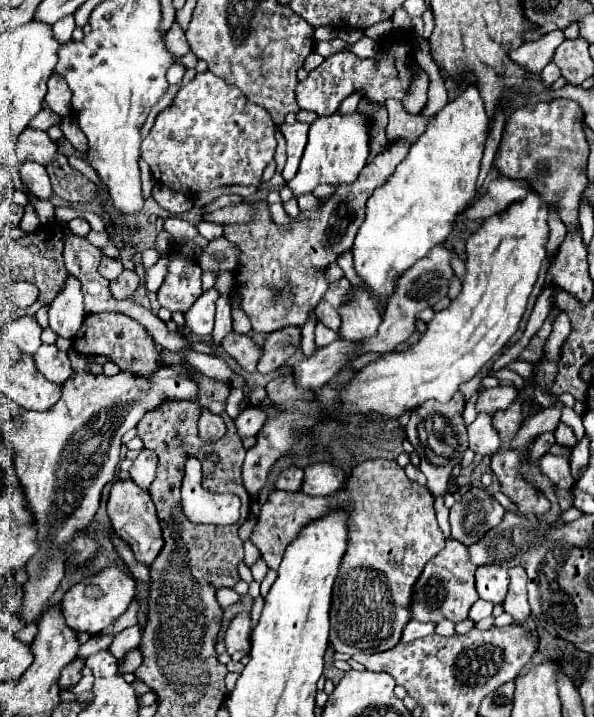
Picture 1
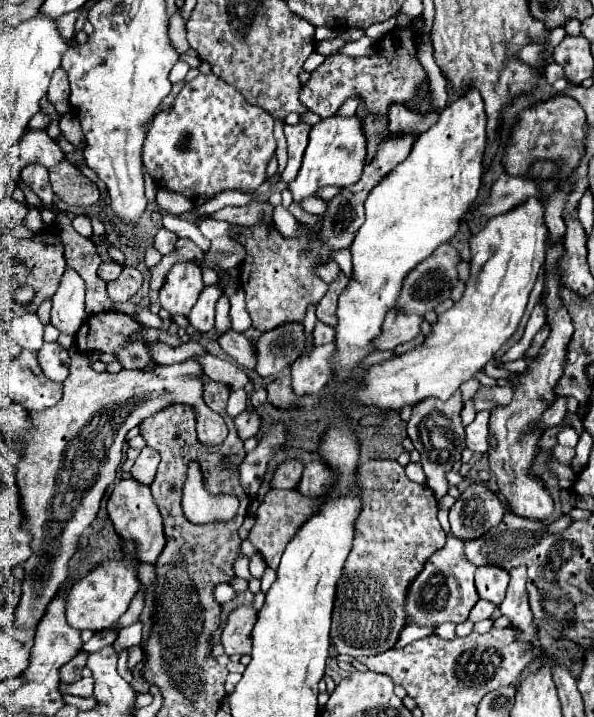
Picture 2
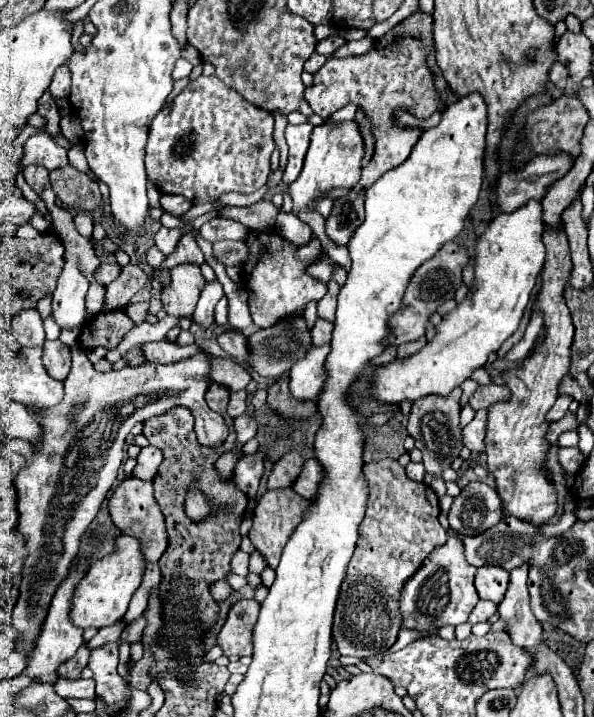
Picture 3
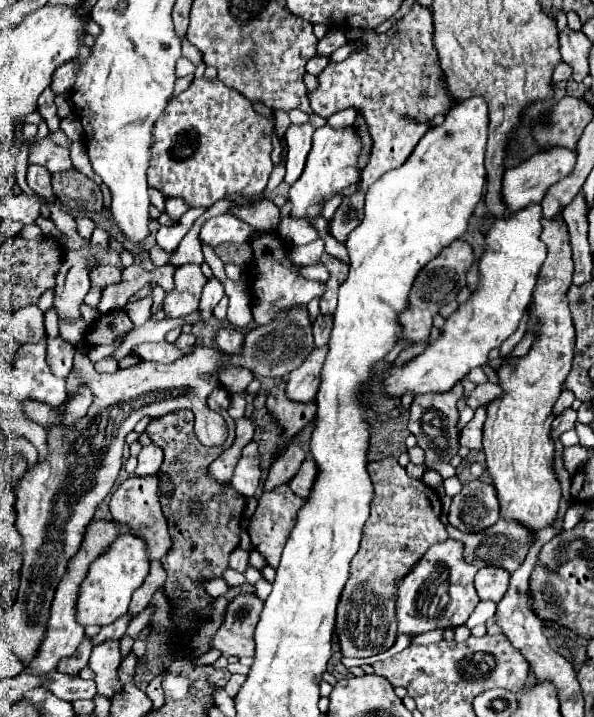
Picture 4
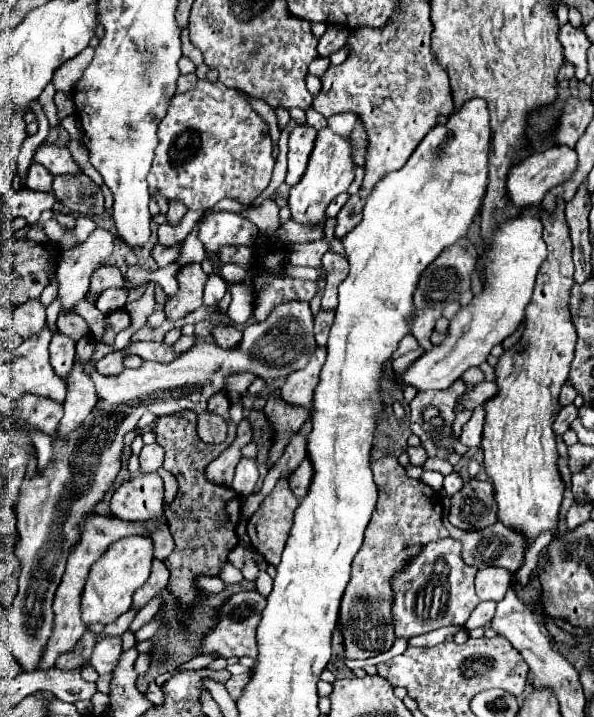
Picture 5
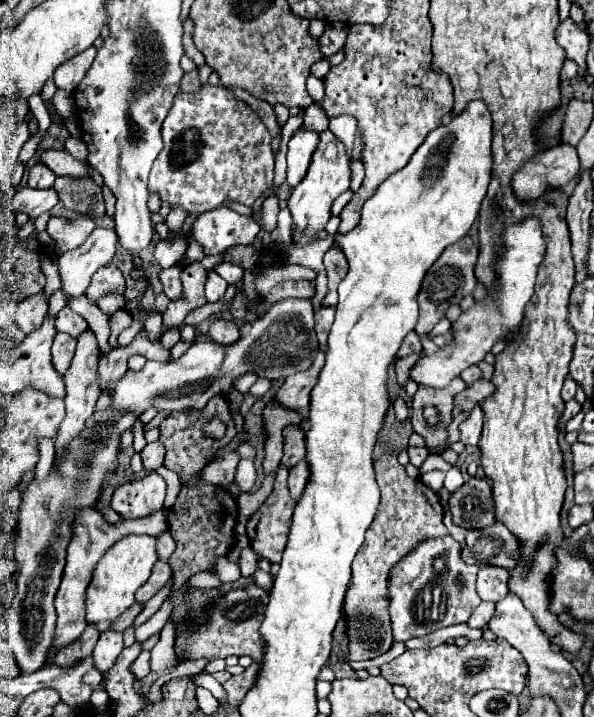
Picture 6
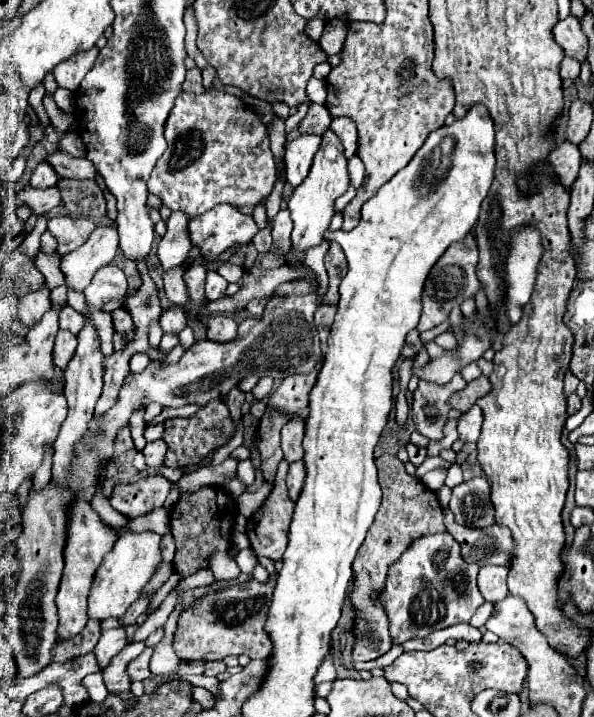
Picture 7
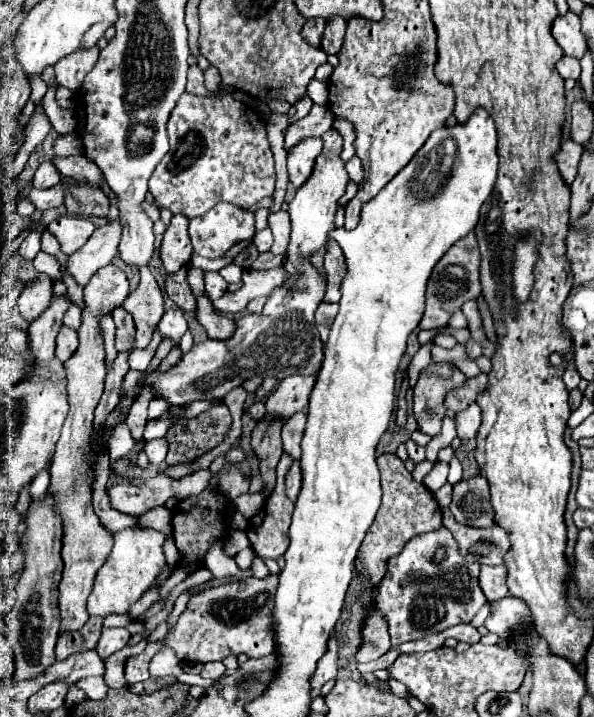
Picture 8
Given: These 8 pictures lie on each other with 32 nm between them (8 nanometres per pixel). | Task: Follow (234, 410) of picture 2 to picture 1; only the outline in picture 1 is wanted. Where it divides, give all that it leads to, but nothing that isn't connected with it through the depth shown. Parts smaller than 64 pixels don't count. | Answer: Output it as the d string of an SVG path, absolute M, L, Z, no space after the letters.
M241 388L231 389L226 402L226 412L230 418L235 419L240 413L240 405L244 400L244 393Z

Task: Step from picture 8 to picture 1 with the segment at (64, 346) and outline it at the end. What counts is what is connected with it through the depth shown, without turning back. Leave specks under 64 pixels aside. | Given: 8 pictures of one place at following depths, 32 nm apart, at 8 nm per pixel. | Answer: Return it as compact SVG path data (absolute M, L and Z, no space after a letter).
M42 344L38 348L38 352L34 354L34 360L36 360L36 366L40 368L40 372L52 382L62 384L70 376L68 354L58 350L56 344Z

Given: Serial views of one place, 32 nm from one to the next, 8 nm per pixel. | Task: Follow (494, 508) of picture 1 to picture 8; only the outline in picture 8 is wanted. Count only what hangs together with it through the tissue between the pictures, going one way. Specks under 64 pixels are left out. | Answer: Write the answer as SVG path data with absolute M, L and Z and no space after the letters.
M476 474L468 480L460 480L458 484L454 484L450 510L460 524L476 526L476 528L492 526L494 510L490 504L490 492L488 492L486 478Z

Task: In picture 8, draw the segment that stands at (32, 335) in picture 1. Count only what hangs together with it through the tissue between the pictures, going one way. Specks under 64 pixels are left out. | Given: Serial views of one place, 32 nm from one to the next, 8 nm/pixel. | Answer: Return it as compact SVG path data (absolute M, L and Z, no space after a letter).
M38 274L18 298L20 314L28 322L32 322L32 318L40 316L40 312L48 308L50 298L52 298L52 280L48 274Z

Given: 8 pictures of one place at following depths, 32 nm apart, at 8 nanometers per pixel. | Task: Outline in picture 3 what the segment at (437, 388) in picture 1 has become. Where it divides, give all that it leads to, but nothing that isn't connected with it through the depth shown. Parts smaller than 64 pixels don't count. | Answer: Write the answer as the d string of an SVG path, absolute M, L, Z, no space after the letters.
M536 200L516 212L496 216L476 246L476 282L468 298L444 316L442 324L436 326L436 338L428 340L420 352L382 366L376 372L372 394L390 404L400 404L406 398L414 402L426 394L448 396L472 374L472 370L486 366L490 352L496 352L502 342L518 330L520 318L530 302L530 294L546 258L542 232L542 208Z

